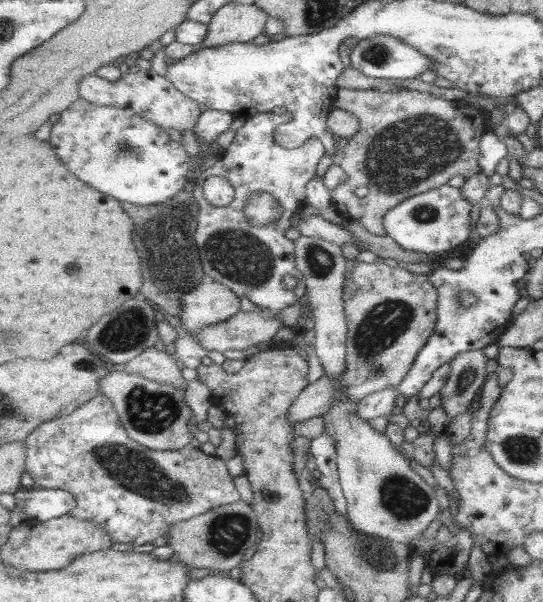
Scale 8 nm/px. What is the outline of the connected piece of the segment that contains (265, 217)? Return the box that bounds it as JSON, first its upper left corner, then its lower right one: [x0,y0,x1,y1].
[245,189,285,227]

